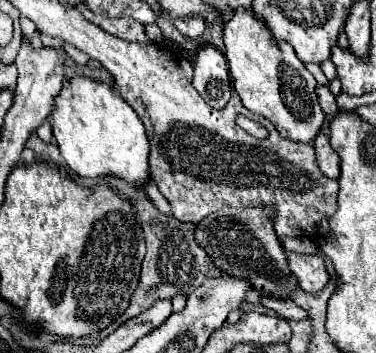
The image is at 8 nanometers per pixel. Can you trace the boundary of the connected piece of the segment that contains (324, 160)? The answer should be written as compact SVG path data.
M320 132L314 140L314 148L316 148L316 158L320 164L320 170L328 176L328 178L338 178L340 176L340 158L334 152L334 148L328 142L326 132Z

